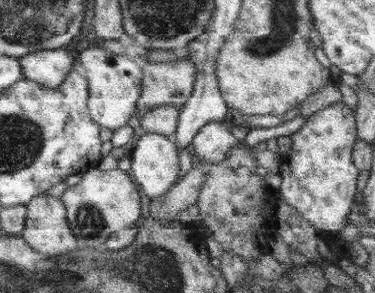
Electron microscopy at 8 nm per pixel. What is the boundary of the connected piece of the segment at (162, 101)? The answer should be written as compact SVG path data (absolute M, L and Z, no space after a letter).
M190 53L179 56L175 61L143 63L144 75L141 82L142 96L138 101L138 120L149 110L173 104L184 108L197 81L195 62Z

